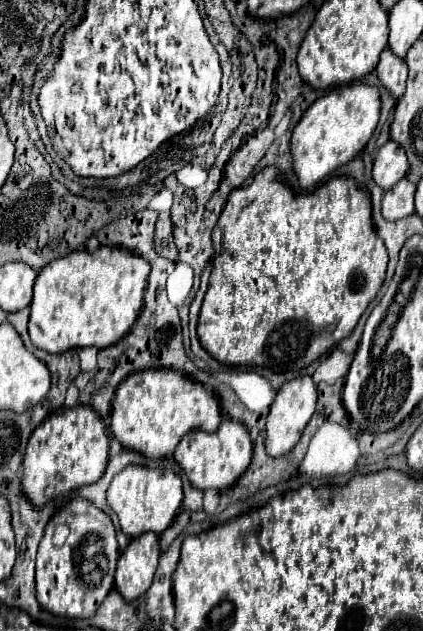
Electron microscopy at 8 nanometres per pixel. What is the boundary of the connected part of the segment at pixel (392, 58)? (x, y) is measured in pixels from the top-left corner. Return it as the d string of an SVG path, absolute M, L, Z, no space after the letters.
M389 48L381 52L379 64L377 64L377 76L379 76L379 82L387 88L387 92L393 98L399 98L405 92L405 82L407 82L405 62L397 58Z

